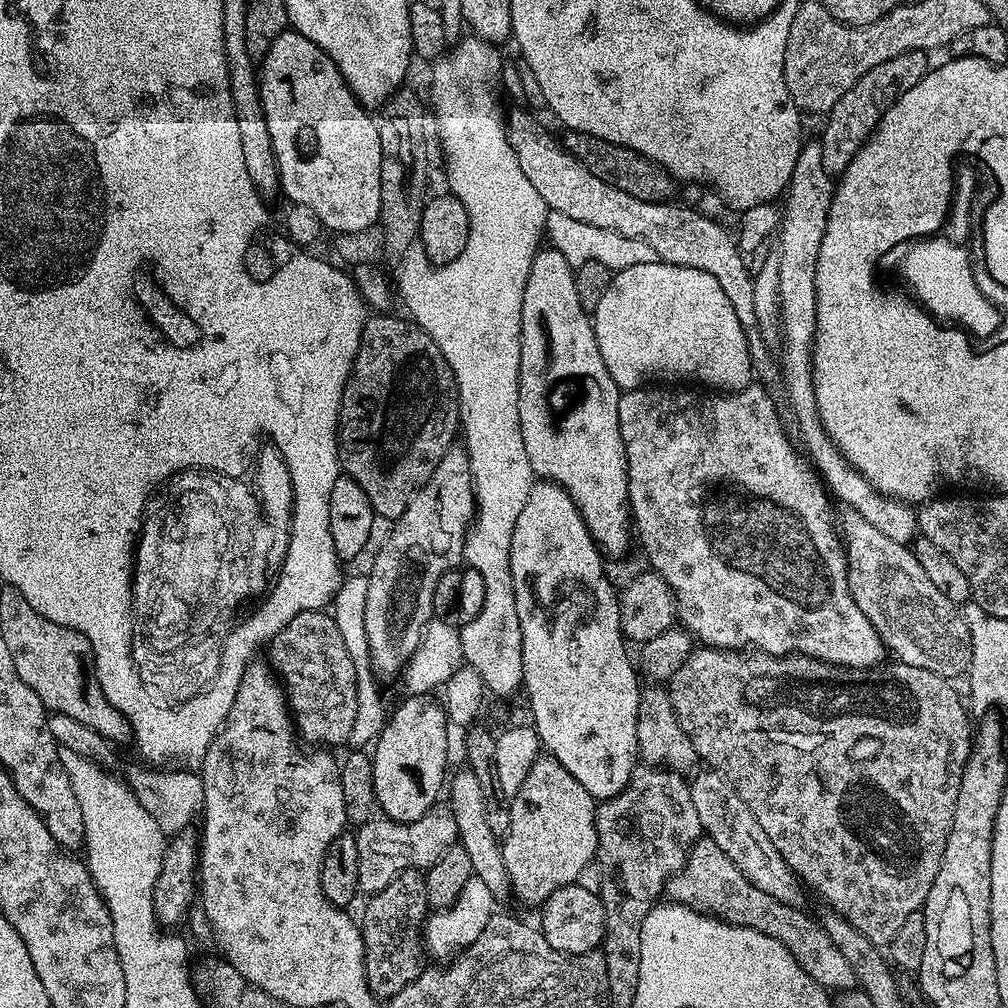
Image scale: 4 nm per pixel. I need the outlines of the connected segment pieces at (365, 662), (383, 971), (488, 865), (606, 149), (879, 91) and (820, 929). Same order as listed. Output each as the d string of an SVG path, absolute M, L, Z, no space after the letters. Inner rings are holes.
M348 575L341 581L340 588L335 594L332 603L332 615L339 633L343 636L346 650L349 651L350 660L355 666L355 676L358 678L358 716L354 720L354 727L349 736L349 743L356 748L367 747L379 736L388 717L387 709L380 696L380 690L376 686L376 673L372 667L372 659L369 654L369 642L365 630L366 593L369 590L367 575Z
M409 870L399 872L381 892L371 893L367 897L368 905L364 908L364 920L359 921L360 933L364 939L364 965L366 966L366 982L369 990L375 994L377 1000L387 1002L398 994L414 978L420 975L422 965L420 965L420 952L422 956L422 937L424 935L424 921L430 915L428 906L428 891L424 876L419 871Z
M471 770L463 771L456 773L453 771L446 788L446 796L452 799L450 807L452 817L456 820L458 844L466 850L466 854L470 854L473 876L482 878L490 894L494 894L497 901L504 902L504 899L508 895L512 896L514 891L511 878L506 872L506 862L502 862L501 841L494 834L494 830L490 830L490 822L486 822L486 802L478 778Z
M565 131L562 136L564 149L590 174L602 178L602 182L610 182L610 186L618 186L618 190L626 190L626 194L634 194L634 198L642 198L646 202L663 204L671 201L676 192L677 181L665 168L656 164L648 157L636 153L626 146L616 145L614 142L606 142L606 138L594 138L594 134L585 132Z
M907 52L898 54L898 58L890 58L890 62L881 62L879 66L874 66L874 70L869 70L838 98L838 102L826 113L828 120L824 124L824 133L818 136L821 144L822 161L826 170L833 178L839 177L841 172L850 166L850 162L858 154L858 150L872 136L872 131L878 126L878 122L894 106L894 102L910 86L918 86L922 78L930 71L929 53Z
M701 838L692 845L688 861L668 880L666 896L671 903L684 904L687 908L696 908L700 912L709 913L728 924L737 924L758 930L770 938L780 940L794 954L798 966L814 978L822 987L829 990L843 990L857 987L854 970L850 970L850 962L846 962L842 950L832 944L830 934L826 934L823 925L815 915L807 916L804 908L795 908L783 904L778 898L772 898L763 890L758 890L744 877L743 873L714 846L714 842Z

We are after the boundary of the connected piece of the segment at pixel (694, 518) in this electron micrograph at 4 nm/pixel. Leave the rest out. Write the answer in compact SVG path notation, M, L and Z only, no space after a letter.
M753 382L742 390L727 394L704 394L708 396L699 396L696 393L699 391L688 390L692 392L684 392L679 396L678 393L671 392L668 388L660 387L668 386L641 386L621 391L620 401L618 402L618 426L622 434L622 442L626 450L626 462L628 463L628 507L632 514L634 532L638 537L638 544L640 540L641 546L644 547L644 556L648 559L647 567L651 571L657 572L668 583L672 593L676 595L676 615L682 627L693 638L699 641L703 647L721 648L727 652L752 649L757 652L765 652L771 656L791 656L795 654L798 656L809 656L812 660L821 660L827 664L836 664L840 668L874 668L885 663L886 647L884 640L874 630L870 618L866 618L866 614L862 614L862 610L854 602L852 592L848 588L848 557L844 554L844 546L840 539L840 533L837 525L834 523L834 508L832 512L833 501L830 499L829 489L826 487L823 479L818 475L817 469L802 455L801 449L799 447L796 449L792 445L791 438L784 433L784 424L780 421L780 412L776 409L776 404L772 401L771 394L768 393L769 389L761 386L759 383Z

